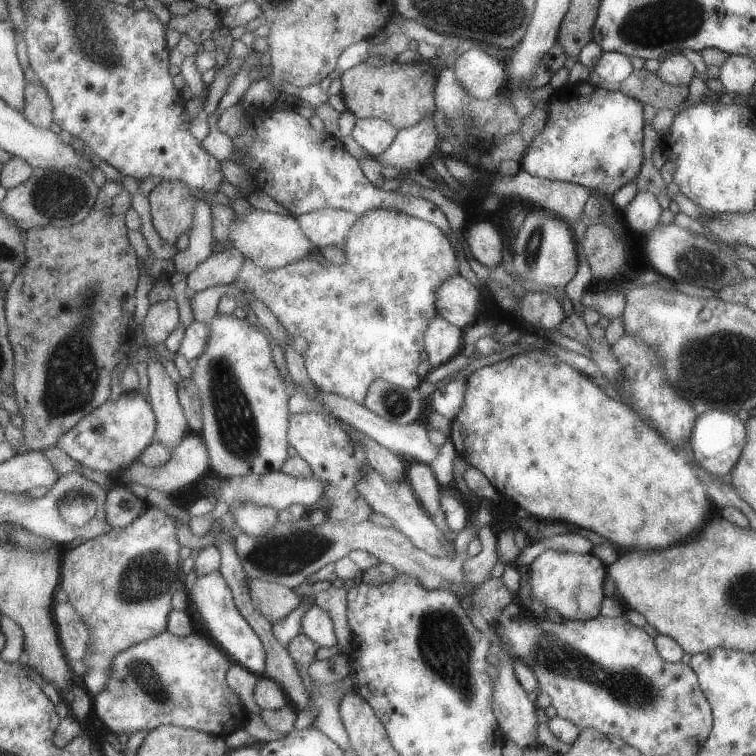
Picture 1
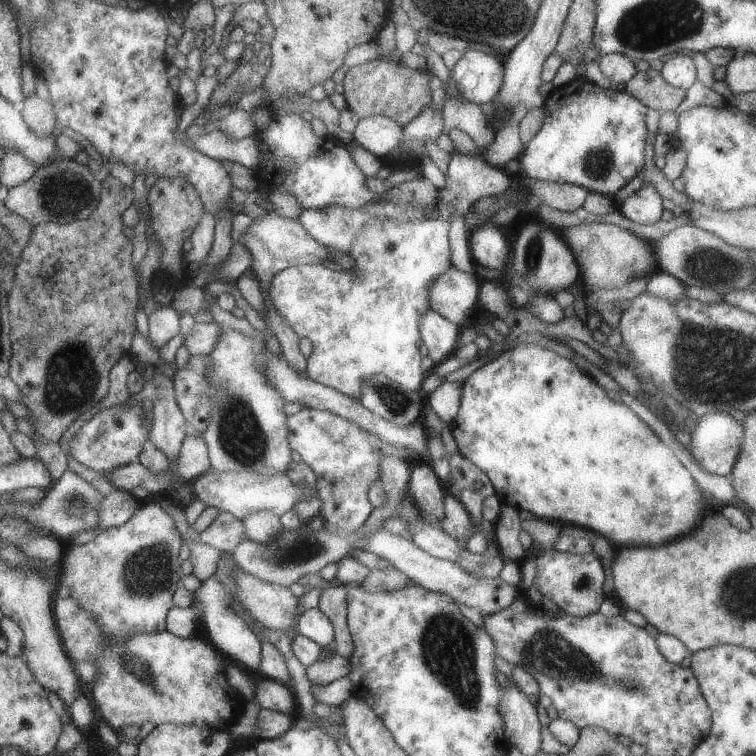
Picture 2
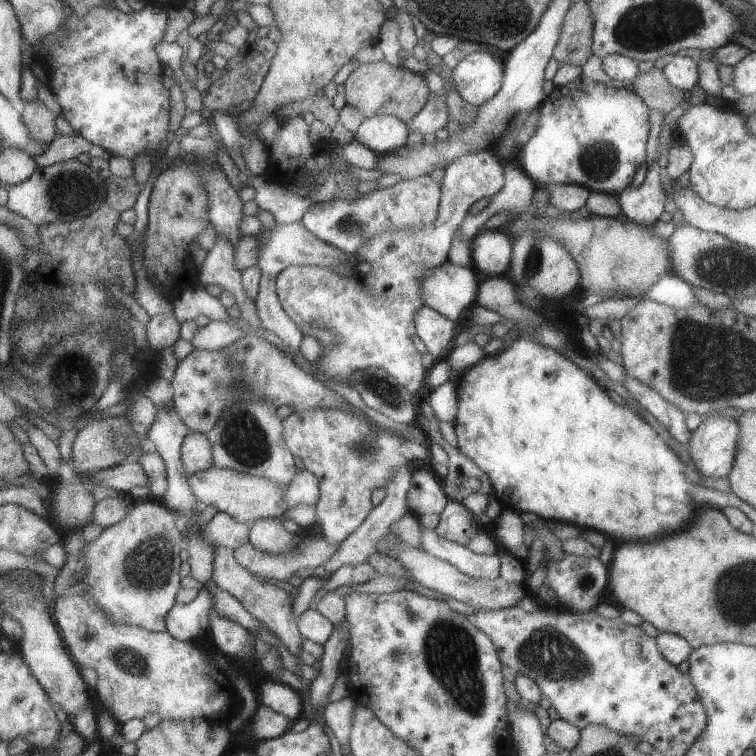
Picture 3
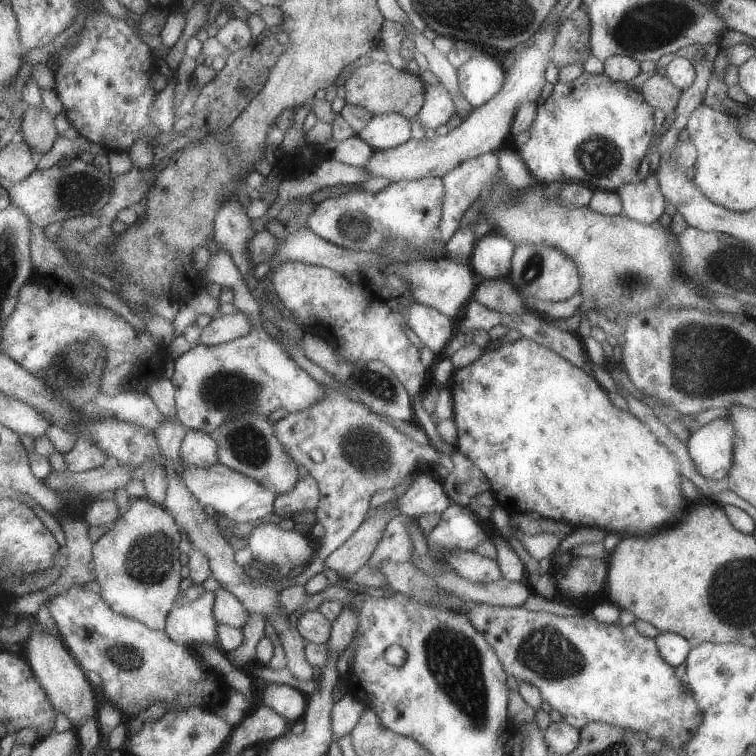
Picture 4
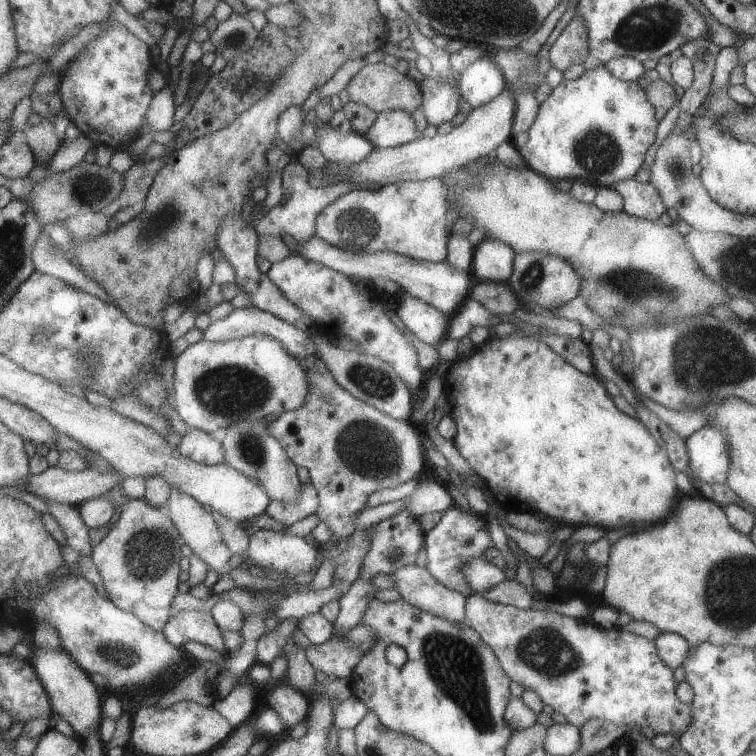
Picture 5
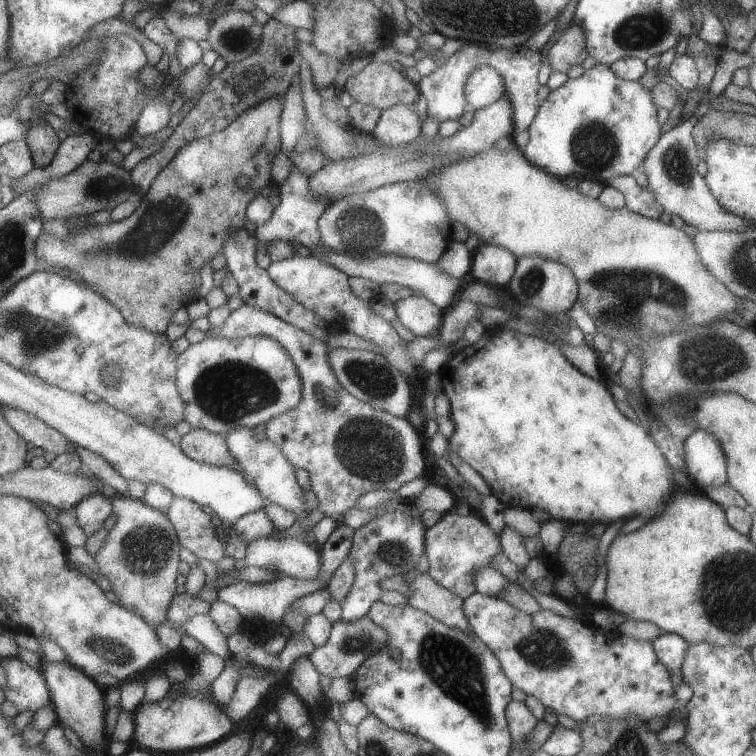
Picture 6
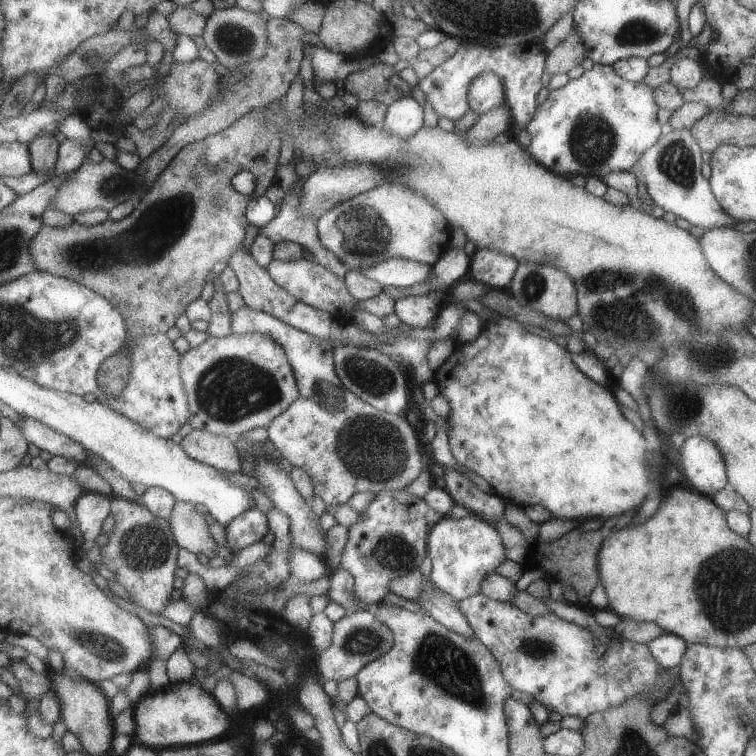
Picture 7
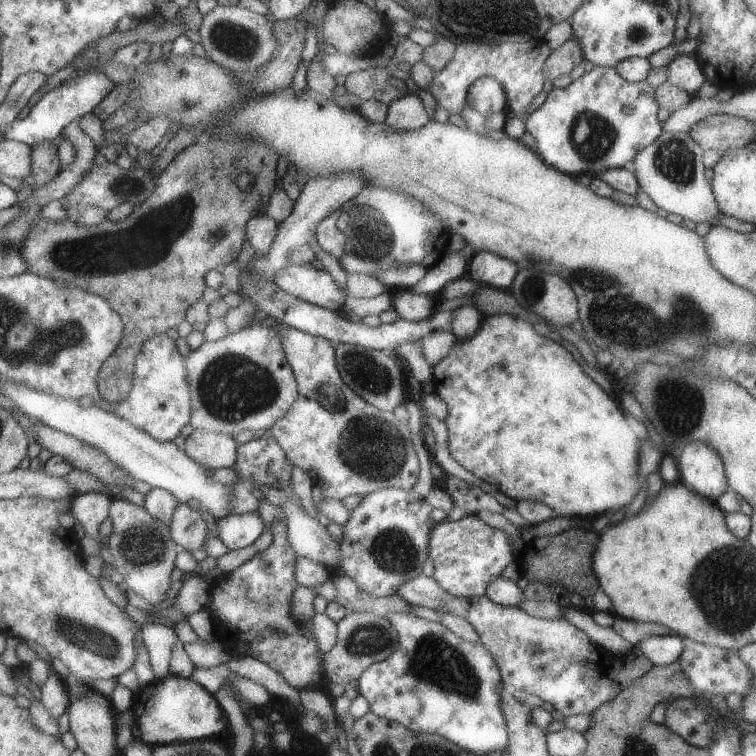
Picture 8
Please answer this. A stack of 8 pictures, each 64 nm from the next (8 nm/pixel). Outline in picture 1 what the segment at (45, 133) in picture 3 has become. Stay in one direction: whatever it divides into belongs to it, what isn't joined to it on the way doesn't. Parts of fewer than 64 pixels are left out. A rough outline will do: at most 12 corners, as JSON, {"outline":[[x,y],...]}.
{"outline":[[28,83],[25,115],[50,130],[56,121],[48,88]]}

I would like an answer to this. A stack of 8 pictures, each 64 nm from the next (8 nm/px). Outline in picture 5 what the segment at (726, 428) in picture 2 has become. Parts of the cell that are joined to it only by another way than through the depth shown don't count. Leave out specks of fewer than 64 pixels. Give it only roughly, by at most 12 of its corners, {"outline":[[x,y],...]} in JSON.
{"outline":[[703,426],[686,441],[690,472],[724,484],[726,432]]}

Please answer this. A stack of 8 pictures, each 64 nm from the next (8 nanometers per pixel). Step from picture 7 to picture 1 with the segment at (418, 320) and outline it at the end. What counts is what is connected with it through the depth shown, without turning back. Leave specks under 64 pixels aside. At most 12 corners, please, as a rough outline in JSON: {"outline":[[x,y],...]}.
{"outline":[[436,314],[424,332],[434,368],[461,354],[464,330]]}

